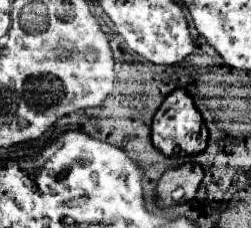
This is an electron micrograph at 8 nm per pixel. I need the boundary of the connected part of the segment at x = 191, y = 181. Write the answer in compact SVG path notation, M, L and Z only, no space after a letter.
M183 163L175 169L167 169L163 177L159 179L155 195L161 201L161 205L171 205L177 201L191 201L197 193L197 187L203 175L205 175L203 167L191 165L191 163Z

